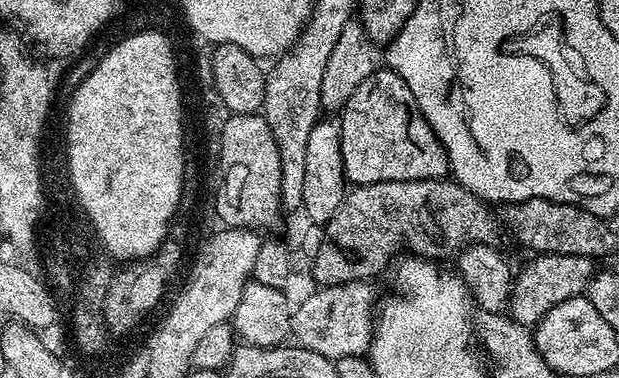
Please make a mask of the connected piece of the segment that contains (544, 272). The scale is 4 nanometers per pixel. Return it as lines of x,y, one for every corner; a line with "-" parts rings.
539,253
537,255
531,256
529,258
531,261
527,263
526,266
523,267
522,270
517,270
516,276
513,278
512,281
512,288
510,290
510,303
508,306
508,316
513,321
518,321
522,325
527,327
534,327
537,326
538,322
541,321
542,317
552,309
552,307
559,305
560,303
567,301
568,299
572,299
573,297
581,297
585,294
586,291
586,284
590,282
591,277
594,276
596,272
595,262
591,260
589,257
581,257
580,255
560,255
559,253

